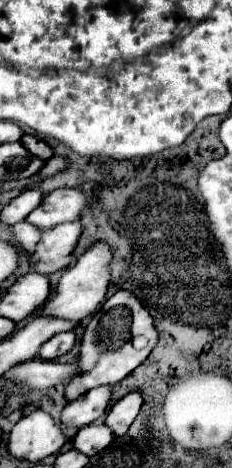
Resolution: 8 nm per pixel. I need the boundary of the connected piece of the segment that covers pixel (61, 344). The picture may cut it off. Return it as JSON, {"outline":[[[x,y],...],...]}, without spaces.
{"outline":[[[63,331],[63,333],[57,333],[53,335],[47,343],[43,343],[43,347],[39,349],[39,357],[41,359],[55,359],[63,353],[67,353],[75,343],[75,333],[73,331]]]}

